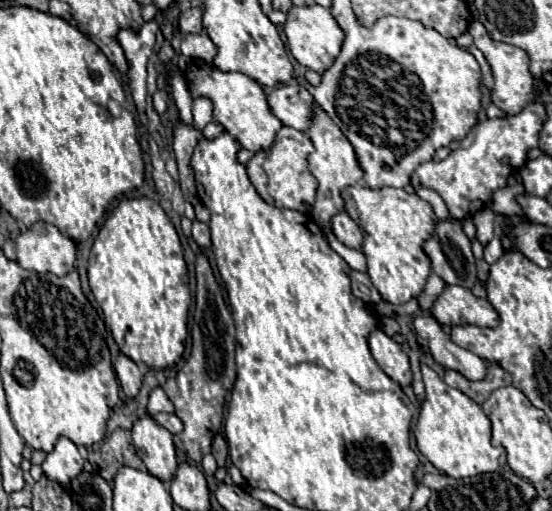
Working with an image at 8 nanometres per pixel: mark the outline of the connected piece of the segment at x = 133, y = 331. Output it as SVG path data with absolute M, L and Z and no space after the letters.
M141 196L141 198L125 198L121 200L109 218L103 222L87 264L89 286L103 308L105 324L109 326L115 342L119 344L121 352L135 362L145 362L151 370L167 368L179 362L183 356L183 342L187 338L187 314L191 304L191 290L189 290L189 276L187 266L183 260L181 242L177 230L159 202Z

